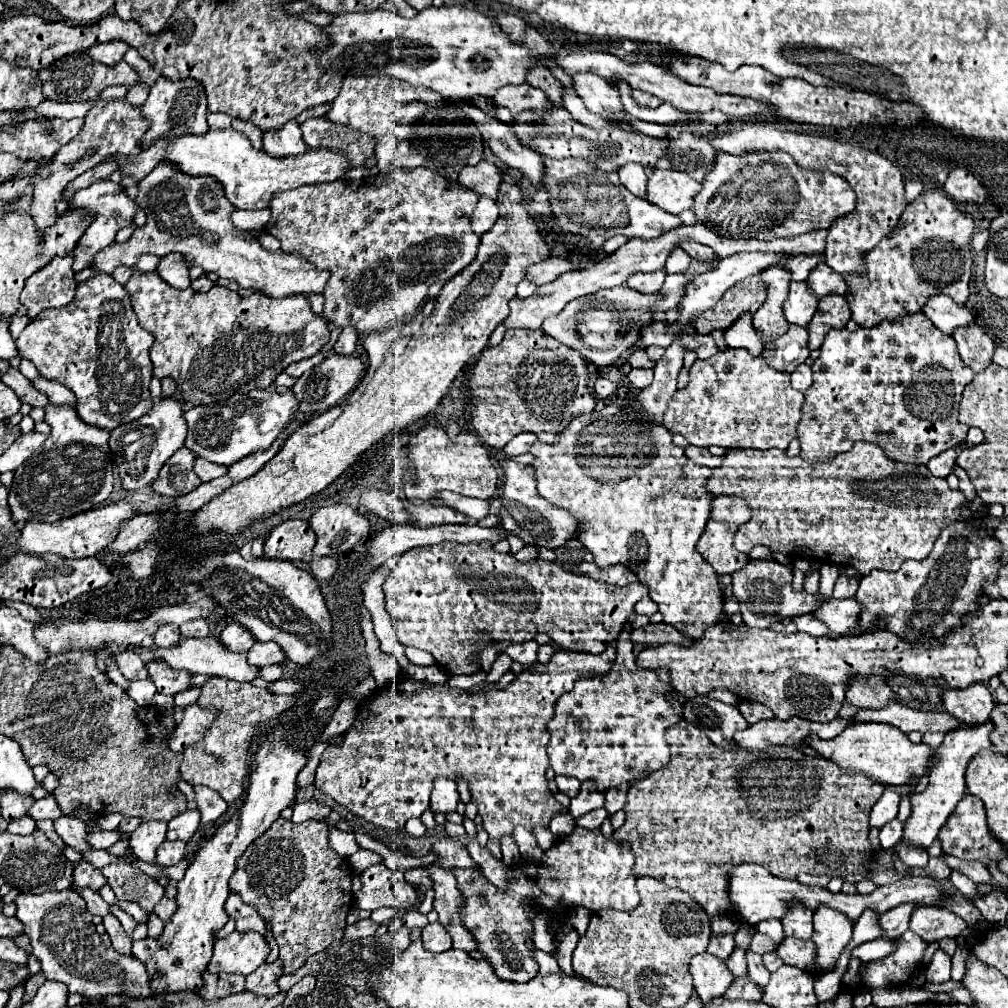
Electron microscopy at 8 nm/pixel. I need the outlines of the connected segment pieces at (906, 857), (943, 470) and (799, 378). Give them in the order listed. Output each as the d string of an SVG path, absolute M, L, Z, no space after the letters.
M900 847L898 851L900 851L900 859L910 867L922 867L924 869L928 865L928 853L926 851L916 851L914 847L908 847L908 849Z
M948 449L948 451L932 457L932 459L926 463L926 467L928 467L928 471L930 471L932 475L936 475L936 477L948 477L950 471L952 471L952 467L954 467L954 463L956 463L956 451L954 451L954 449Z
M800 365L792 371L792 387L798 389L798 391L806 391L812 383L812 371L810 371L810 365Z

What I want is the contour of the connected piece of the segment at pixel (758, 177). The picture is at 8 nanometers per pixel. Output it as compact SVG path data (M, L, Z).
M718 153L714 169L706 175L702 183L702 191L696 197L694 213L700 223L712 227L718 235L728 235L736 239L736 235L744 235L744 239L760 239L772 241L776 237L798 237L814 229L828 229L840 213L850 213L854 209L856 195L850 185L832 173L820 171L800 171L794 159L784 153L752 153L752 155L730 155Z

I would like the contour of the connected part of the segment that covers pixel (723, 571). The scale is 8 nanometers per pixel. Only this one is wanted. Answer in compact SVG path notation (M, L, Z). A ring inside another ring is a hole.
M722 495L722 497L716 497L716 499L712 501L712 511L710 511L710 517L708 517L704 535L700 537L698 551L700 551L700 553L704 555L704 559L714 567L714 571L716 571L718 575L732 575L734 571L742 569L742 567L748 563L748 555L746 555L746 553L740 553L740 551L734 547L732 537L734 537L734 527L749 521L750 518L751 509L742 499Z

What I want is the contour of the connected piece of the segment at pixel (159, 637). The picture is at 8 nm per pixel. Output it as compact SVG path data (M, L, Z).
M170 623L168 625L160 625L156 635L154 635L154 643L158 647L172 647L172 645L178 643L178 639L180 639L180 631L178 631L176 625L170 625Z

